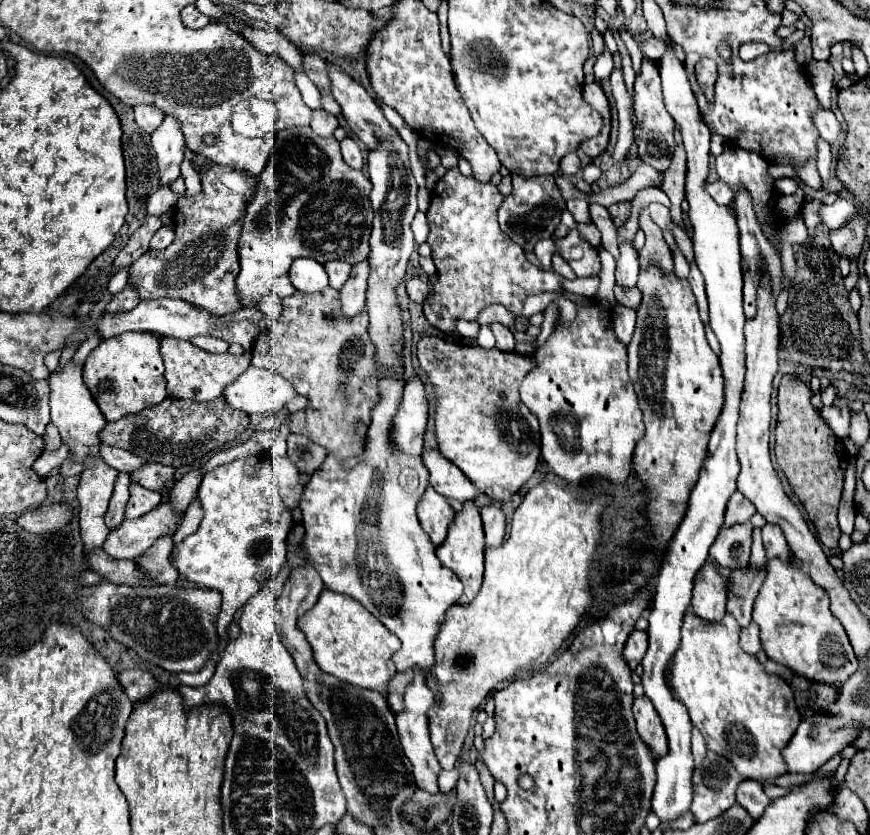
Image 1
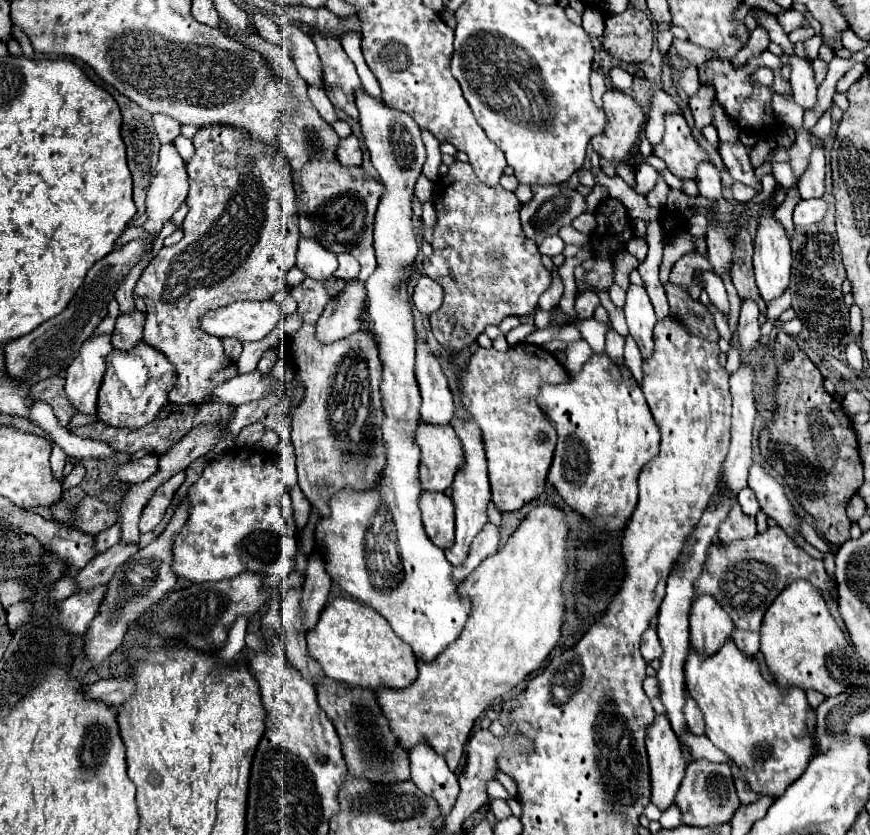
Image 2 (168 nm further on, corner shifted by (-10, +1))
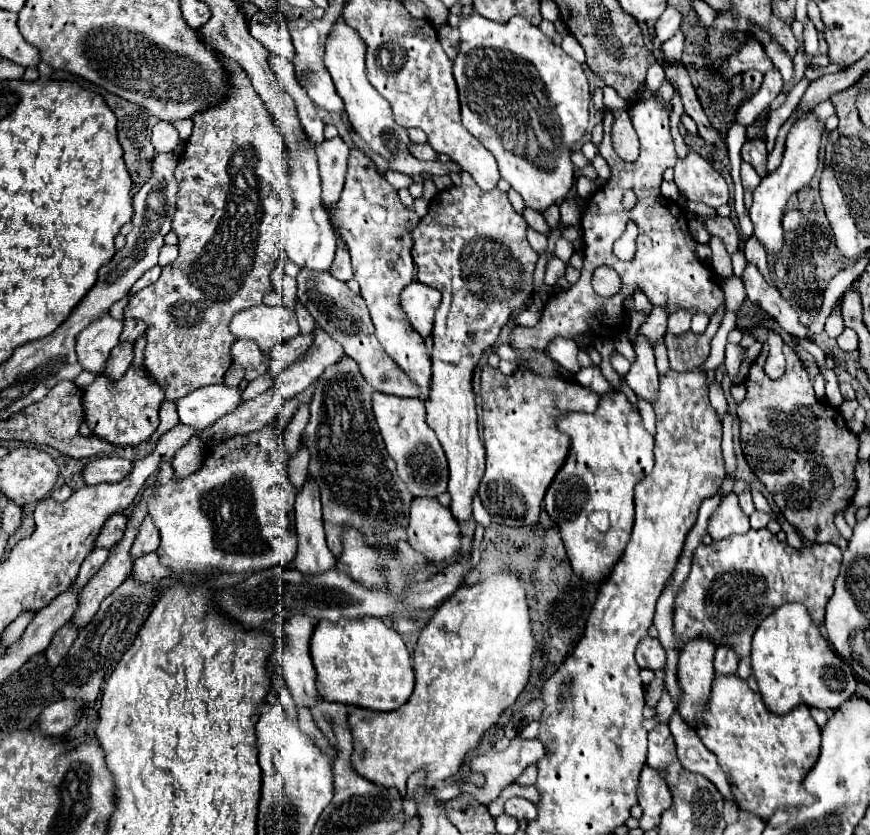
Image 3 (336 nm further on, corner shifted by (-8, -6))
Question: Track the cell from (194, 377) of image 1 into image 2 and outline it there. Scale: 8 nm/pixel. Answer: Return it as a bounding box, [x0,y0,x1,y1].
[135,126,295,404]

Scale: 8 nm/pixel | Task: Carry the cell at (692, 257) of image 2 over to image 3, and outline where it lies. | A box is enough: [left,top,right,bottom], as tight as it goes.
[639,307,669,347]

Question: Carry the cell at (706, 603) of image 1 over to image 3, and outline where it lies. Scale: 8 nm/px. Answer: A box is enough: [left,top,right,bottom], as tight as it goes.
[677,637,715,727]

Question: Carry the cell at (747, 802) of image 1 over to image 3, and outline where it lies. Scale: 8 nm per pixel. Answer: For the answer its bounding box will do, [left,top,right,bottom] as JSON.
[669,711,733,799]

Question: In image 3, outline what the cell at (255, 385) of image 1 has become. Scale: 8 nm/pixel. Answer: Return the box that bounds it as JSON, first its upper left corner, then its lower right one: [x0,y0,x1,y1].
[177,385,241,431]

